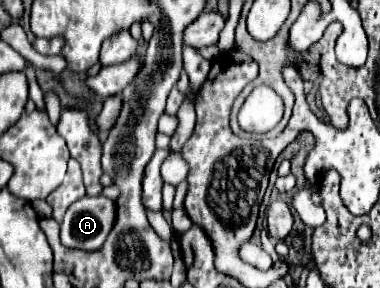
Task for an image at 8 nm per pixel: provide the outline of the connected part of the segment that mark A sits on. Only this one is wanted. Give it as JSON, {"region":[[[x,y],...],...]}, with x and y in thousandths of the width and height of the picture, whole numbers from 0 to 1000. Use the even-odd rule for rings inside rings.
{"region":[[[226,677],[179,719],[158,774],[158,837],[184,865],[253,872],[284,823],[300,753],[305,712],[289,691]]]}

